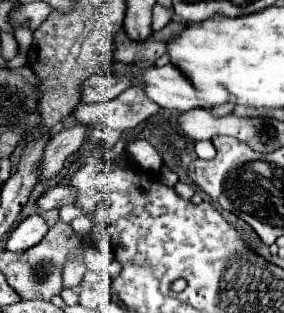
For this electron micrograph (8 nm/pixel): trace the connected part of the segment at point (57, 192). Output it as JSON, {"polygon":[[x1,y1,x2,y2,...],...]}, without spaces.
{"polygon":[[56,186,56,188,50,188,46,190,38,200,38,208,40,210,52,210,52,208,60,208,60,206,66,206,66,204,72,204,76,198,74,190,70,186]]}

